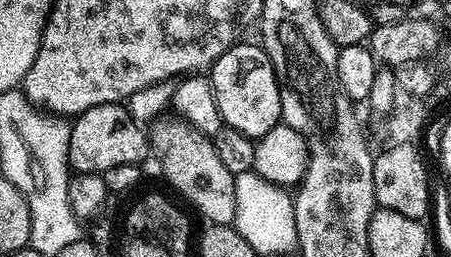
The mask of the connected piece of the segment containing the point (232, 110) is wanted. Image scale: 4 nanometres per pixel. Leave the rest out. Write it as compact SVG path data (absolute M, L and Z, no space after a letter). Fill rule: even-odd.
M243 44L231 45L229 51L222 53L211 64L209 80L224 126L241 131L241 135L246 137L258 139L265 135L265 131L273 131L273 127L280 124L283 115L281 95L273 63L262 44Z

